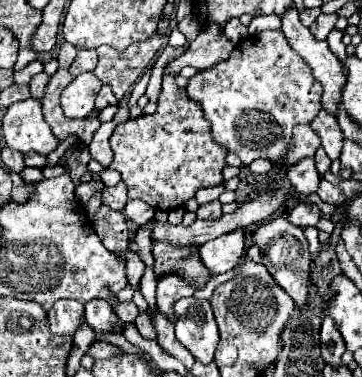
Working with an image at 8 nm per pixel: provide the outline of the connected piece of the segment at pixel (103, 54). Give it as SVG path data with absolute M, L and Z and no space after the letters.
M158 31L140 43L132 43L124 51L110 49L108 45L102 45L98 49L98 65L94 69L94 75L112 87L114 95L118 99L124 97L124 93L138 81L138 77L144 73L146 67L156 59L158 51L166 43L166 37Z

